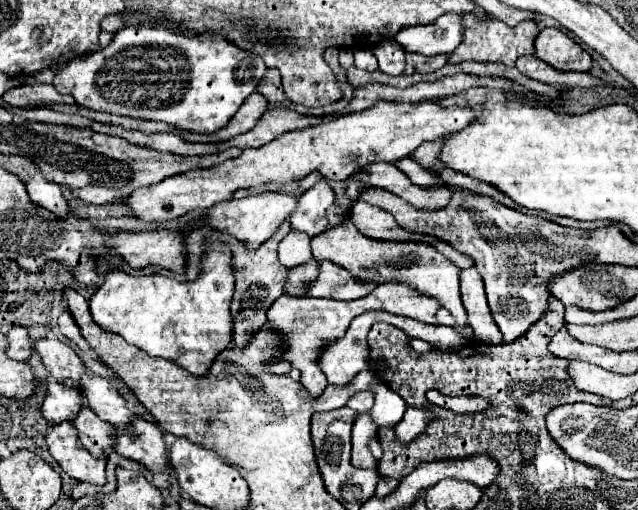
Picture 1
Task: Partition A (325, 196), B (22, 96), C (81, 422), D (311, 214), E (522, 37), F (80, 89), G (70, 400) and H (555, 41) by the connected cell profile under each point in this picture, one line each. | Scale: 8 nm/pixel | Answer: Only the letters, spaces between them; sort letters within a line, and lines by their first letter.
A D
B
C
E
F
G
H

